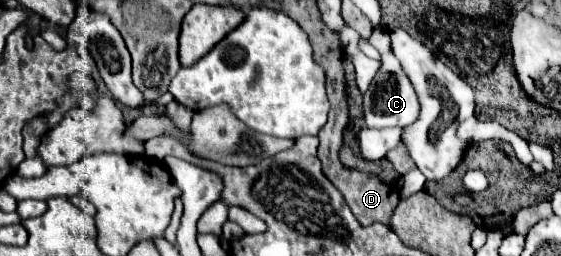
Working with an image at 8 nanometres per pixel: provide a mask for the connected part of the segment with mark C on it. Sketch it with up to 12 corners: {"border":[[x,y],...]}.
{"border":[[385,29],[381,67],[363,95],[365,125],[407,127],[419,99]]}

